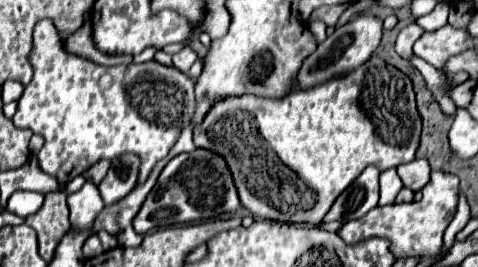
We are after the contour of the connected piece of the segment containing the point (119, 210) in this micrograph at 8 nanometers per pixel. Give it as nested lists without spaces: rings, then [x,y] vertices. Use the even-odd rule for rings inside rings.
[[[136,187],[120,203],[106,205],[102,209],[102,213],[98,215],[96,223],[94,223],[94,233],[98,233],[100,229],[110,231],[112,235],[116,235],[118,229],[130,229],[130,231],[134,231],[132,219],[134,219],[134,215],[138,215],[138,211],[140,211],[146,195],[150,193],[150,189],[152,187]]]

